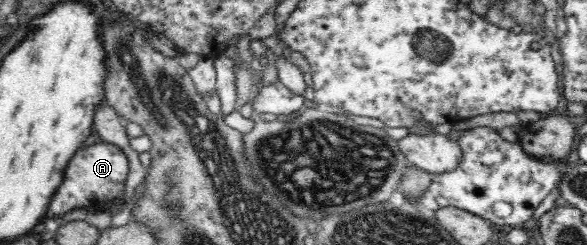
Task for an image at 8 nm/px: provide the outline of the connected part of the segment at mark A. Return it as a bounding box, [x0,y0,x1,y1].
[37,142,129,225]

